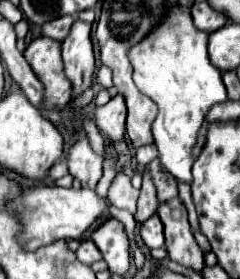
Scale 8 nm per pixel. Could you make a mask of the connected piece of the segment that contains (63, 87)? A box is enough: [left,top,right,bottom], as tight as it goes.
[24,37,72,111]

